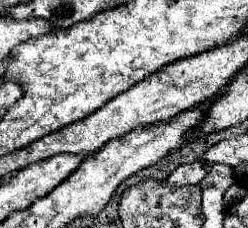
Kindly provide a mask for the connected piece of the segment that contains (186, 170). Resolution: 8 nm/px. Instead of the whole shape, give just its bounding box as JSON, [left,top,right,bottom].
[166,161,210,185]

